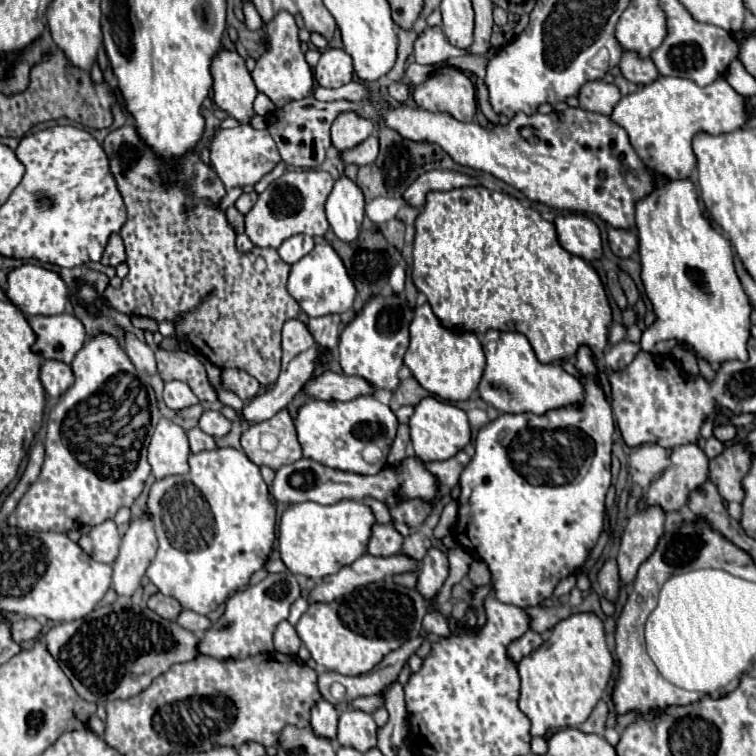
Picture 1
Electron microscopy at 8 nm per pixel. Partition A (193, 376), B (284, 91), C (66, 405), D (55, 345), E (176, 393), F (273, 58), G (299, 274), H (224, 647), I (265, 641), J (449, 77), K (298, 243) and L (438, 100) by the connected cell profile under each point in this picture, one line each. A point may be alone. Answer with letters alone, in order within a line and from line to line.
A
B F
C
D
E
G
H I
J L
K

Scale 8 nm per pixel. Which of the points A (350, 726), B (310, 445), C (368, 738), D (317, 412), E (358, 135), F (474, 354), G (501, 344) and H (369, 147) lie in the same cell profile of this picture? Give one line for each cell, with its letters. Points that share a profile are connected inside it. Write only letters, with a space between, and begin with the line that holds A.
A C
B D
E
F
G
H

